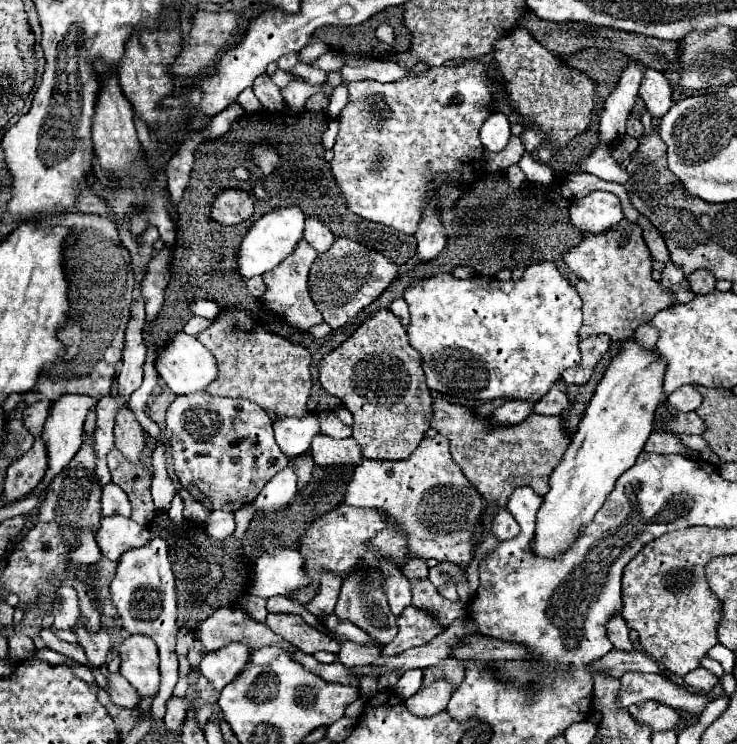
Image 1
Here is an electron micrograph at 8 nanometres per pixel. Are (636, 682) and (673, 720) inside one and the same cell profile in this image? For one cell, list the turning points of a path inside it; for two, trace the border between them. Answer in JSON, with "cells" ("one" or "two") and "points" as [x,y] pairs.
{"cells":"two","points":[[627,708],[630,705],[638,704],[642,701],[654,700],[658,701],[658,703],[668,705],[668,707],[677,709],[684,714]]}

